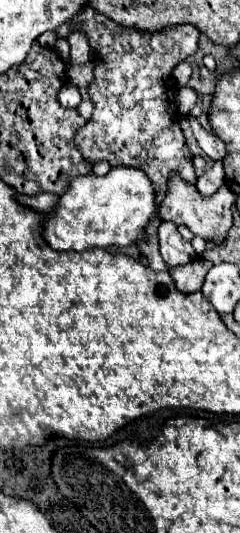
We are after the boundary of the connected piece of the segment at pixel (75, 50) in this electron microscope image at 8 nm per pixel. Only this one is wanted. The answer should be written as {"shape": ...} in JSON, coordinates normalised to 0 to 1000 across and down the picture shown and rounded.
{"shape":[[[292,62],[283,69],[292,77],[292,114],[283,118],[308,118],[308,122],[350,122],[383,111],[383,88],[367,81],[367,69],[358,62]]]}

